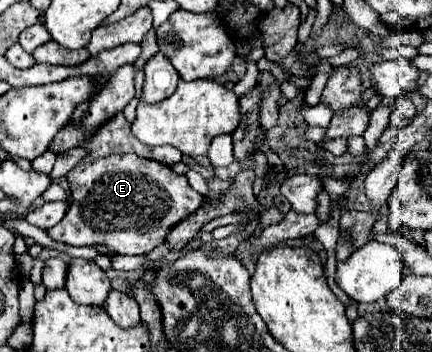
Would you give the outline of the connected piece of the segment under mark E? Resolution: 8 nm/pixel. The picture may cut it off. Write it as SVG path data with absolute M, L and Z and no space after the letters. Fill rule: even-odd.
M110 155L98 159L98 163L78 163L72 171L68 171L66 179L72 189L72 203L64 215L64 219L50 227L46 233L60 243L66 245L108 245L114 253L120 255L144 255L164 243L168 231L184 217L194 213L204 202L204 196L189 185L184 175L176 175L170 167L150 161L138 155Z

